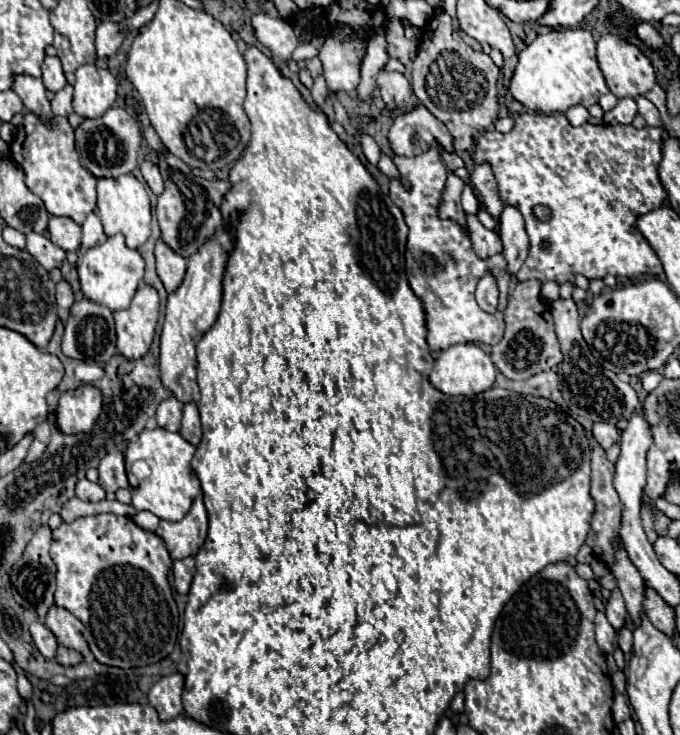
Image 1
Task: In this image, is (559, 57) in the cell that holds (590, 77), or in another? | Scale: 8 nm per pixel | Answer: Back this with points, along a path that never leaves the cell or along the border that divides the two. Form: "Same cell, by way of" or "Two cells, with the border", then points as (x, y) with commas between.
Same cell, by way of (575, 64)

